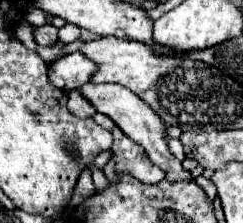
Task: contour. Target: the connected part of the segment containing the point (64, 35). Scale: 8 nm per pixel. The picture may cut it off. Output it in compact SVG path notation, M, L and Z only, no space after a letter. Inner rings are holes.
M67 24L67 26L63 26L63 28L59 30L59 42L61 42L63 46L77 42L79 36L81 36L81 30L79 30L75 24Z

